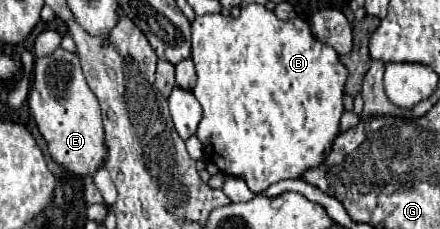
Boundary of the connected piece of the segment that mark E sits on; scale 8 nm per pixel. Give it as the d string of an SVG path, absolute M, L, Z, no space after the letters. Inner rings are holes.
M57 48L49 56L35 58L33 66L33 84L29 90L27 104L35 116L39 132L47 140L51 158L63 166L65 170L85 178L87 174L95 174L99 166L103 166L107 148L103 144L103 122L101 110L95 94L89 90L77 54Z

